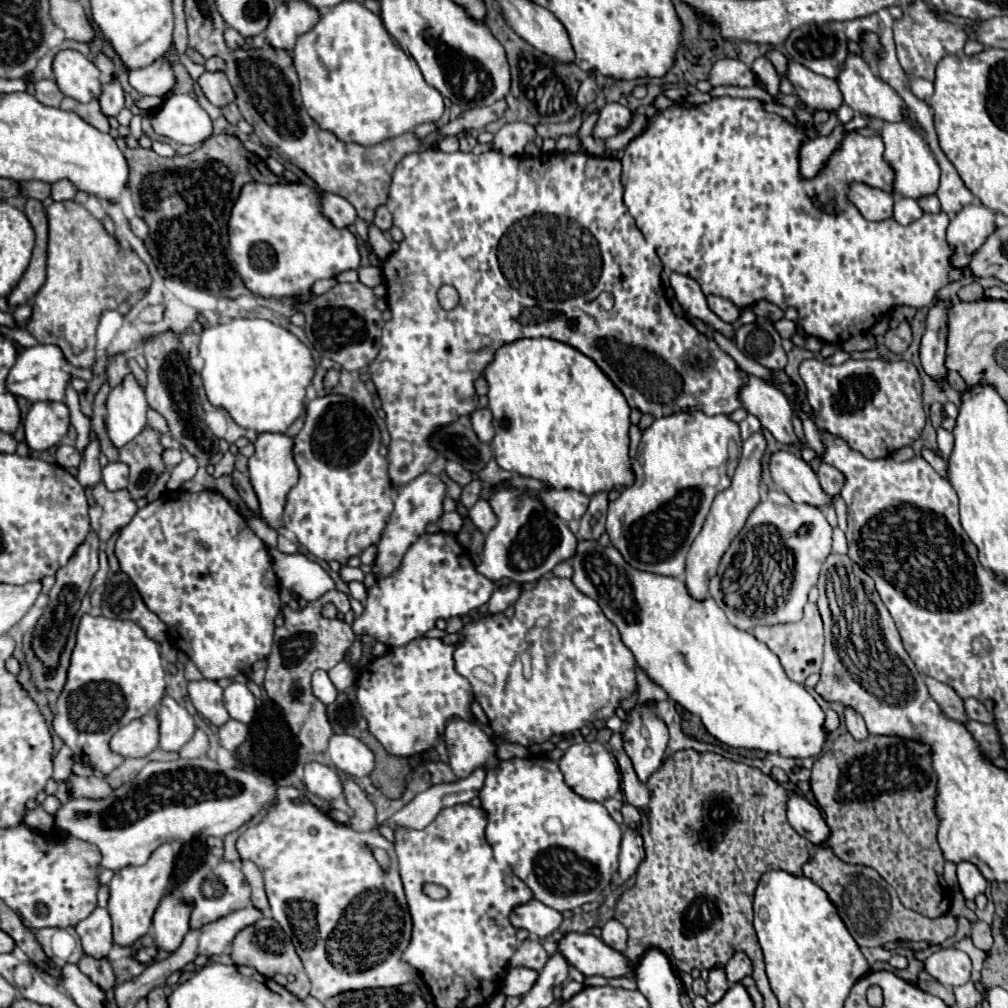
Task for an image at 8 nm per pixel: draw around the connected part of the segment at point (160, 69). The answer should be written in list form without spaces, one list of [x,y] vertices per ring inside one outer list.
[[[158,59],[156,63],[130,71],[128,83],[140,93],[140,95],[156,95],[164,97],[174,87],[174,73],[166,59]]]

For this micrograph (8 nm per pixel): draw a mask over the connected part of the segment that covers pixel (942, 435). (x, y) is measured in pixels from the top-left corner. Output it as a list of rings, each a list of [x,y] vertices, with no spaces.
[[[938,429],[938,447],[940,447],[940,451],[944,453],[944,455],[950,455],[952,453],[952,447],[954,447],[954,437],[952,437],[952,433],[950,431],[946,431],[946,429]]]

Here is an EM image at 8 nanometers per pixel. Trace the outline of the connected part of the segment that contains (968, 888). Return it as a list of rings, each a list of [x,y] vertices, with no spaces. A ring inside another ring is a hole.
[[[970,861],[958,863],[958,881],[966,899],[974,899],[978,893],[984,893],[988,887],[988,881],[984,879],[984,875],[980,875],[980,869]]]

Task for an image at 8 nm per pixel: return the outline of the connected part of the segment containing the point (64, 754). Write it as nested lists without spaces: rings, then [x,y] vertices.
[[[62,745],[62,749],[58,751],[58,755],[54,757],[54,775],[52,775],[52,779],[54,781],[66,781],[68,775],[70,775],[70,771],[72,771],[72,765],[74,765],[74,761],[72,761],[70,747]]]

